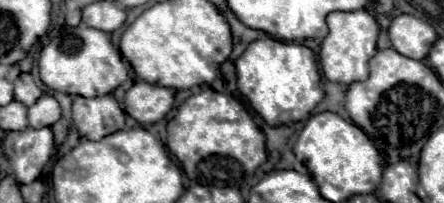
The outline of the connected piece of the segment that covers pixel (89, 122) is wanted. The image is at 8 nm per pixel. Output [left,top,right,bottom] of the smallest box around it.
[73,94,125,140]

